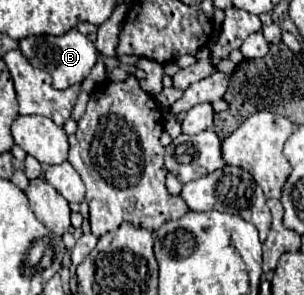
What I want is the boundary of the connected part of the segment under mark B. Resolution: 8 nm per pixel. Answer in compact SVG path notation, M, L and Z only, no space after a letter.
M77 28L69 30L67 34L61 34L61 36L31 36L31 38L23 38L19 42L19 50L29 58L29 62L39 68L39 70L45 70L51 74L53 78L53 88L57 90L63 90L63 88L69 88L73 84L81 84L87 74L91 72L93 64L97 62L97 50L95 50L95 44L83 36Z

